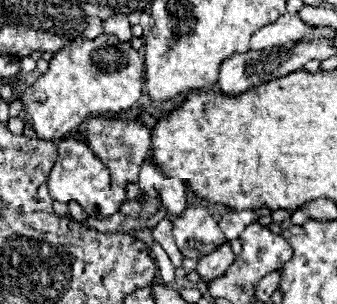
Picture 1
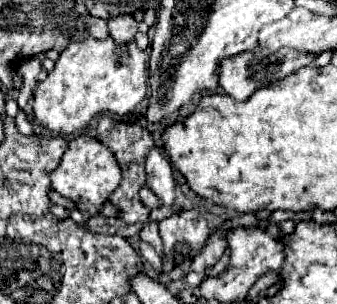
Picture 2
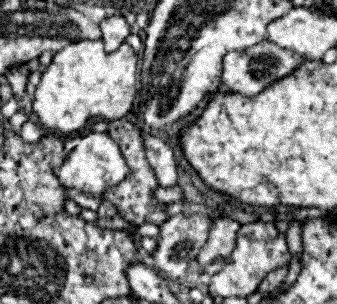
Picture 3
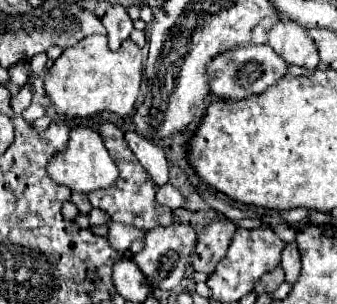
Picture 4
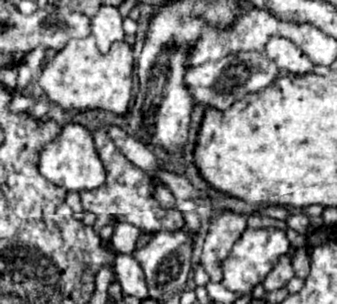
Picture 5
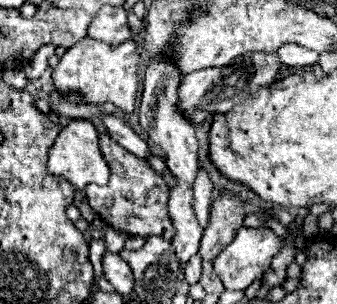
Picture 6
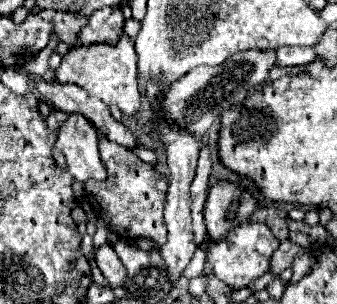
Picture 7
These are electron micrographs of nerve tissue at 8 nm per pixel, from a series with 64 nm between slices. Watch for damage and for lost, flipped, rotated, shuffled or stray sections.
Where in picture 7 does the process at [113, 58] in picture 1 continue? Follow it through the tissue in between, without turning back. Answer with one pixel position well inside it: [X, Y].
[109, 72]

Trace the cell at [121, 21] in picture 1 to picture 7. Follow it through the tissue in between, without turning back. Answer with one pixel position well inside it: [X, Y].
[105, 27]

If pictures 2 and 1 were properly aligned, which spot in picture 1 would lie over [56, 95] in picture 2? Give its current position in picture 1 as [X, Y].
[49, 96]

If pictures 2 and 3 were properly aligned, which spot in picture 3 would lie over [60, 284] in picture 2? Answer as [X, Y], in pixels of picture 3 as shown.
[67, 280]

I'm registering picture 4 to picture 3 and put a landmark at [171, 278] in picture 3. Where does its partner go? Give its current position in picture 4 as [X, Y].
[164, 282]

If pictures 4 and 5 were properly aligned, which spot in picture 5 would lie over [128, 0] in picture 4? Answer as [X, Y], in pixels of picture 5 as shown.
[121, 1]

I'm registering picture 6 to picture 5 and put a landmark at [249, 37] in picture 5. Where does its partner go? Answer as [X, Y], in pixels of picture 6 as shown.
[258, 36]

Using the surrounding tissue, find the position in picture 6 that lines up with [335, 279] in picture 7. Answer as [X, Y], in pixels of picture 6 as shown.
[335, 282]

